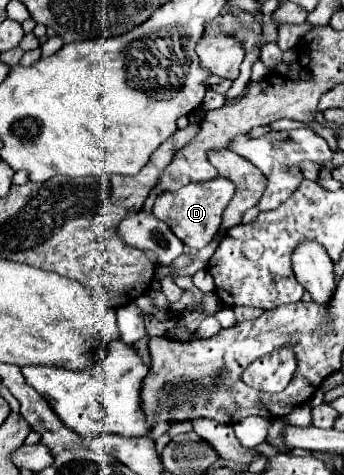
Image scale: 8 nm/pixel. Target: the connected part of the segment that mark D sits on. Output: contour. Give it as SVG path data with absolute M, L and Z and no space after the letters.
M218 176L214 180L206 180L206 182L196 182L196 184L188 184L176 192L160 192L156 196L152 214L164 222L168 222L168 226L172 228L172 232L190 248L204 248L212 242L212 238L216 236L216 232L220 230L220 222L222 222L222 212L226 210L226 206L230 204L232 196L234 196L236 188L232 186L232 182L228 182L226 178Z

